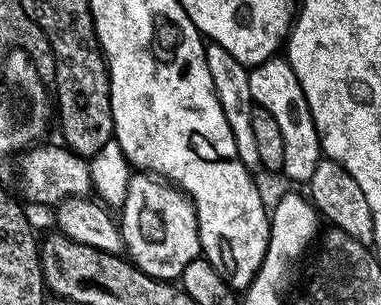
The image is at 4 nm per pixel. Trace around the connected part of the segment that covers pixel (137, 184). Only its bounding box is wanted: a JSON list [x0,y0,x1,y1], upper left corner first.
[118,173,201,280]

